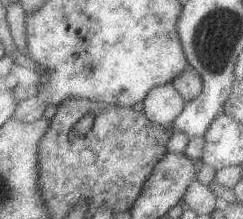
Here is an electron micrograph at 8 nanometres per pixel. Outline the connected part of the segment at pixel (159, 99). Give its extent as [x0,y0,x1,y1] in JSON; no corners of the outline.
[143,82,185,125]

